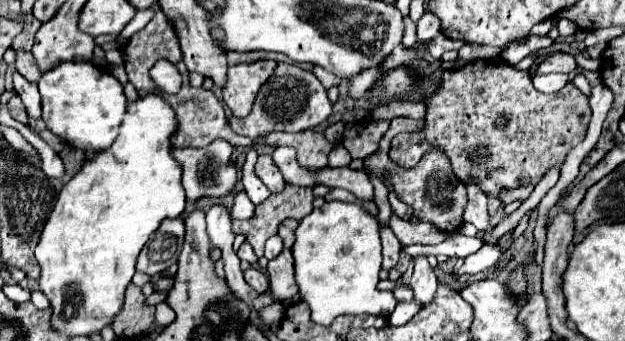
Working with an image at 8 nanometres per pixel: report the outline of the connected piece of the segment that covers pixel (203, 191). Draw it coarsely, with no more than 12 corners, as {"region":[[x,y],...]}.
{"region":[[232,144],[174,150],[190,204],[236,192]]}

